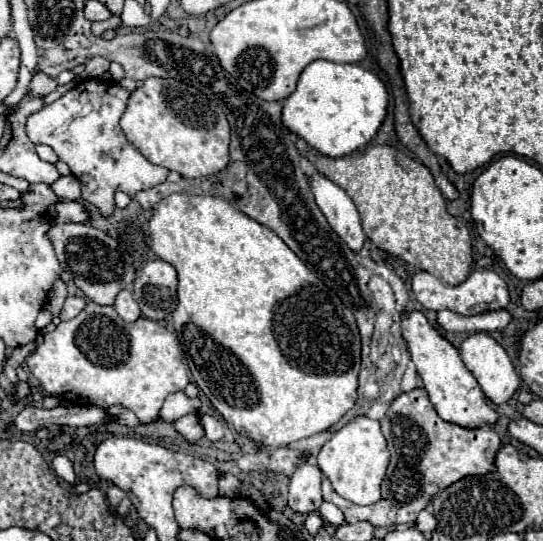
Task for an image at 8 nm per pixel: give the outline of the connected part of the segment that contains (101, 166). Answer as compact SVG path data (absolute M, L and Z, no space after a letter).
M105 79L79 81L75 89L67 91L57 101L49 103L49 105L43 105L43 109L35 111L27 119L27 127L25 127L27 137L31 139L33 145L49 145L57 153L57 157L71 167L71 173L81 183L83 199L89 201L91 205L95 205L105 219L111 217L113 211L115 211L115 201L113 201L115 191L123 191L123 193L127 193L127 195L133 197L139 191L151 189L151 187L155 187L159 183L165 183L167 181L167 175L169 175L167 169L149 163L141 155L141 151L123 135L123 131L119 127L119 119L125 113L125 107L127 107L129 97L131 97L131 91L127 91L125 87L121 87L113 79L109 79L109 81L105 81Z

